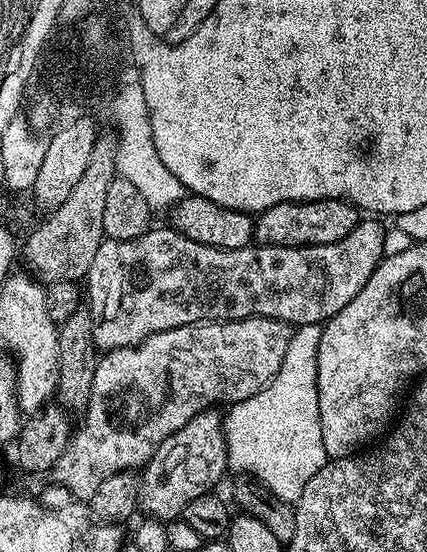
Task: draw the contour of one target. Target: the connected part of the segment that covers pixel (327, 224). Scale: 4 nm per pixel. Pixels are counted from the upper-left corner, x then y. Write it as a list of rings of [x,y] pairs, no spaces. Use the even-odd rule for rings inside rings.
[[[296,200],[271,206],[267,210],[256,213],[253,226],[253,238],[257,244],[271,246],[315,246],[339,242],[339,238],[347,238],[351,230],[355,230],[359,219],[356,204],[347,200]]]

